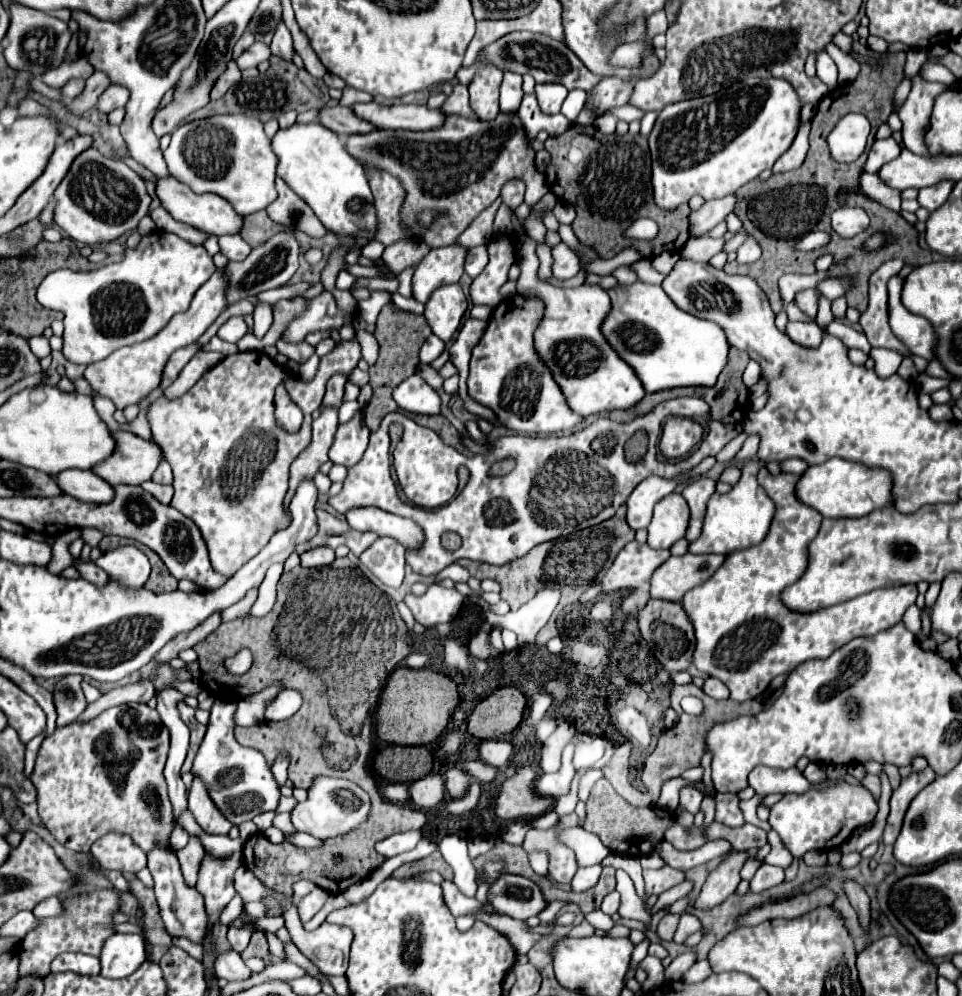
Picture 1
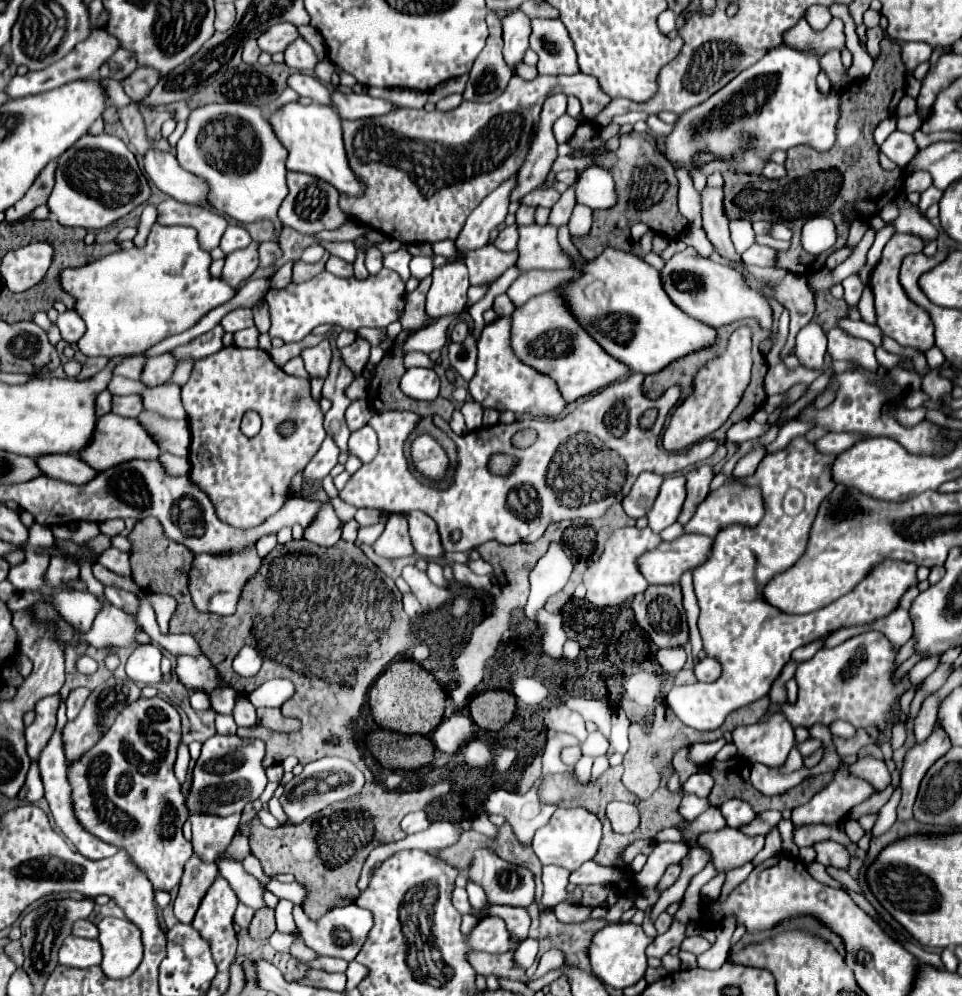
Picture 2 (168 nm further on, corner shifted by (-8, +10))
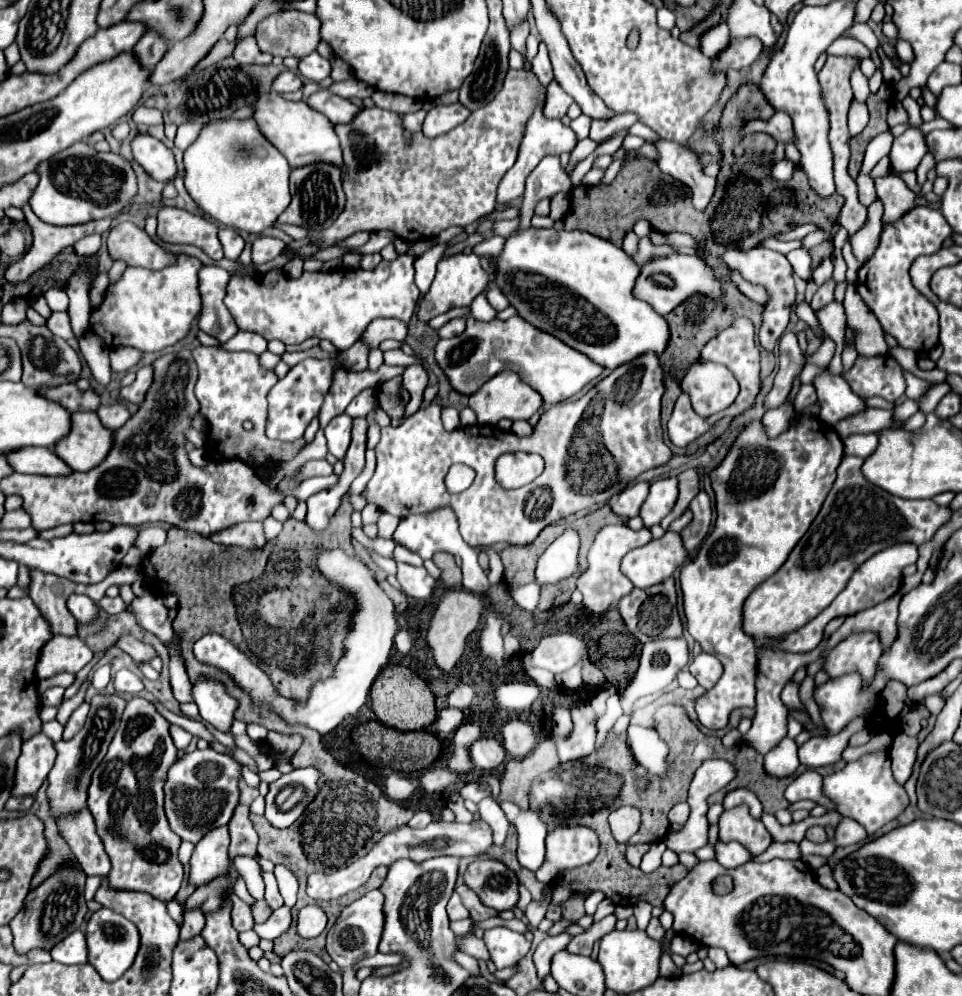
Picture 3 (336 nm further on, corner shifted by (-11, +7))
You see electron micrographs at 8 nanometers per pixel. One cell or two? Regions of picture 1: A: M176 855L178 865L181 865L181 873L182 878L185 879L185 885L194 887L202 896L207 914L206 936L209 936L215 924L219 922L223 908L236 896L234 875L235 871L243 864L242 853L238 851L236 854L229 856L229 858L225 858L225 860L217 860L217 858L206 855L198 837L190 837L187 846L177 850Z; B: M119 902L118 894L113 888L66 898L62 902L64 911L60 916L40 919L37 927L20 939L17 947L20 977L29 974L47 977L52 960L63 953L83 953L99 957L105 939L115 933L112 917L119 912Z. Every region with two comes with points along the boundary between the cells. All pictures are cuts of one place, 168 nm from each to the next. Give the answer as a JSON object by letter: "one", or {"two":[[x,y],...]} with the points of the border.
{"A":{"two":[[205,854],[199,866],[195,886]]},"B":"one"}

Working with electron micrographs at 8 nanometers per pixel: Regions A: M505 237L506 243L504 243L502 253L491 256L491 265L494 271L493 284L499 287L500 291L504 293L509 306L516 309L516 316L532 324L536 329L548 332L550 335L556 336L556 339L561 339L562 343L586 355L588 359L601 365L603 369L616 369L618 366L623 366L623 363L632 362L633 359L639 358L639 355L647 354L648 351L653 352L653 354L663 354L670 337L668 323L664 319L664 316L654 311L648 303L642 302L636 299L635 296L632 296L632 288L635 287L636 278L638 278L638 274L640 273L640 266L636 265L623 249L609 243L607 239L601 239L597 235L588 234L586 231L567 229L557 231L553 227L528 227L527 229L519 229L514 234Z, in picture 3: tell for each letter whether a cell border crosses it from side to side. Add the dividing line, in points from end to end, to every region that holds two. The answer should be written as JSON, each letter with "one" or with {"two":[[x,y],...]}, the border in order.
{"A":"one"}

